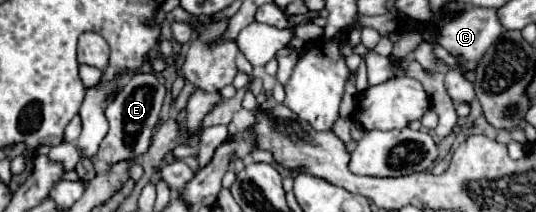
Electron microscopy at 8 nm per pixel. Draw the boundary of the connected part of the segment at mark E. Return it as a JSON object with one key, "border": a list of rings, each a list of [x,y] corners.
{"border":[[[149,73],[149,75],[131,77],[131,81],[123,87],[123,91],[117,95],[117,99],[105,107],[109,131],[99,145],[95,159],[99,163],[113,165],[119,161],[143,157],[151,147],[151,139],[155,133],[155,125],[159,121],[159,111],[161,111],[163,99],[165,99],[165,87],[157,81],[155,75]]]}

